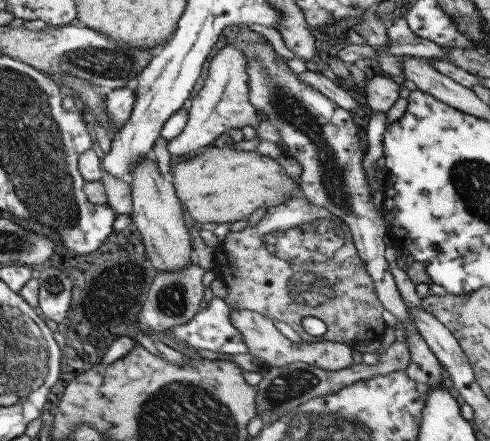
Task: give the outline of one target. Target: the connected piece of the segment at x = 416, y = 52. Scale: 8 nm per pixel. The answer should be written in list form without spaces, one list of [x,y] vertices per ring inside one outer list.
[[[404,17],[397,18],[387,33],[390,54],[403,58],[421,57],[429,61],[444,59],[444,48],[413,33]]]

